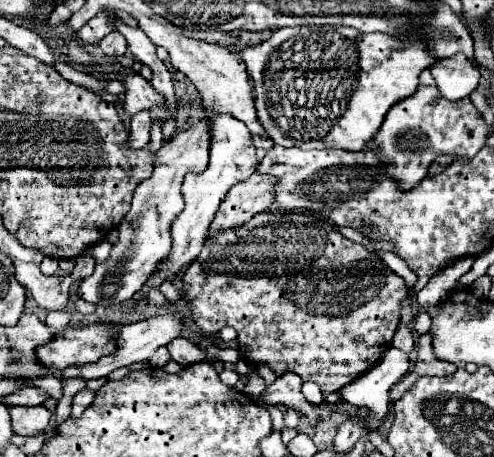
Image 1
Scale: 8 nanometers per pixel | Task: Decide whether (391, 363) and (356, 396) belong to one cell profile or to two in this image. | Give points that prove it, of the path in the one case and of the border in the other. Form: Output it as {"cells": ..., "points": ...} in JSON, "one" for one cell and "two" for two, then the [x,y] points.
{"cells":"one","points":[[382,384],[371,389]]}

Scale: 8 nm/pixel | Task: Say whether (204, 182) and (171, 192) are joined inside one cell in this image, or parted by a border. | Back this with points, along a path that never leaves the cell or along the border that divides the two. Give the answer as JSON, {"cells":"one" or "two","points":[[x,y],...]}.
{"cells":"two","points":[[171,232],[172,222],[184,209],[182,184],[185,175],[188,175],[190,172],[194,174],[203,173],[207,169],[211,144]]}

